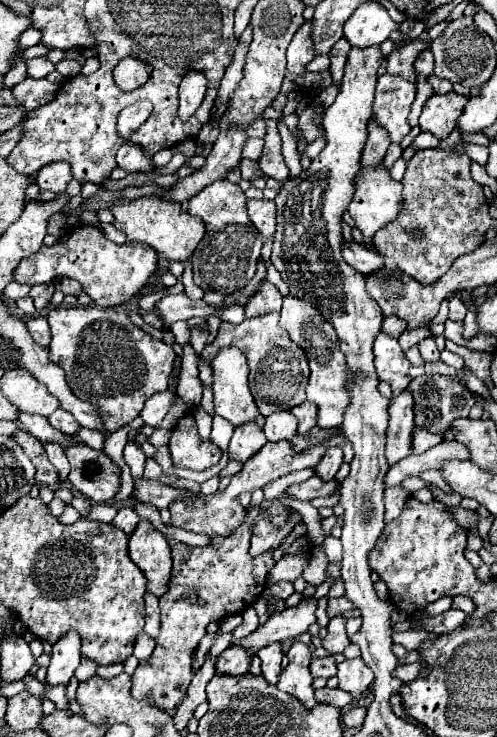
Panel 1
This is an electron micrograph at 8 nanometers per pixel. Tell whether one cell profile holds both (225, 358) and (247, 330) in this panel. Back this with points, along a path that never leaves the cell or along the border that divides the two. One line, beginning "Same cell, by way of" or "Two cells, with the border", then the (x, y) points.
Two cells, with the border (209, 364), (212, 362), (217, 350), (223, 349), (225, 346), (241, 349), (246, 356), (249, 367), (250, 391), (254, 396), (258, 411), (265, 418)

